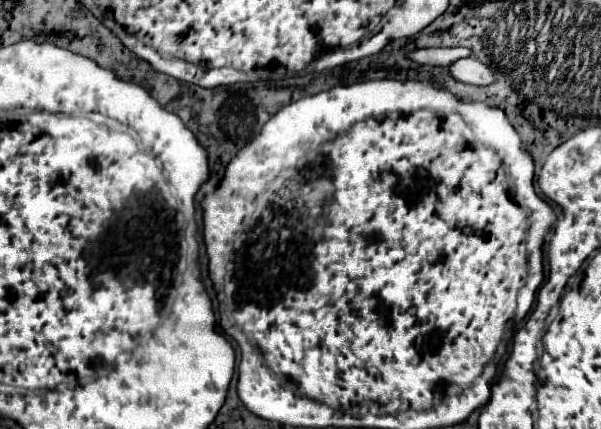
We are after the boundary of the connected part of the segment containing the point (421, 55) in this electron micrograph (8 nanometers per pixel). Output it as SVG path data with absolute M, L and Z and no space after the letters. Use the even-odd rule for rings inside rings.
M424 48L424 50L414 50L410 58L418 64L432 64L432 66L450 66L460 58L468 58L474 52L470 48Z

